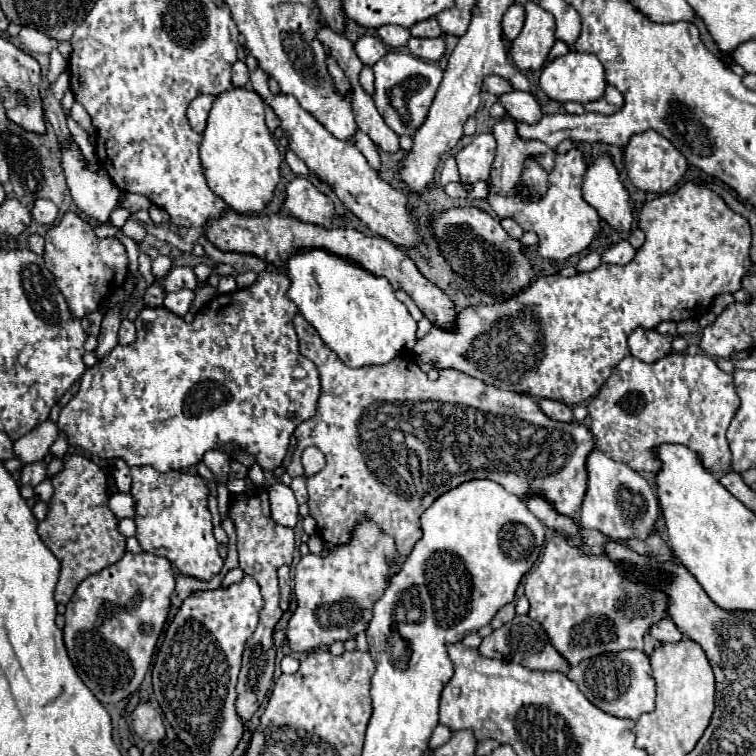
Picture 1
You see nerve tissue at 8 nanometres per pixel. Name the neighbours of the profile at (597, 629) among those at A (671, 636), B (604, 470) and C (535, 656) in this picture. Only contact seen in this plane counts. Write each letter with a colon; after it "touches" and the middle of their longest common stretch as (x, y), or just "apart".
A: touches (657, 623)
B: touches (608, 535)
C: touches (550, 640)

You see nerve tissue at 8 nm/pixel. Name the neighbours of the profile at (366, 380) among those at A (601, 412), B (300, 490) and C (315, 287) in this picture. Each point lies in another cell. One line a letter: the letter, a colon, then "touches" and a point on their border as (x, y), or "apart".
A: touches (593, 437)
B: touches (307, 490)
C: touches (336, 353)

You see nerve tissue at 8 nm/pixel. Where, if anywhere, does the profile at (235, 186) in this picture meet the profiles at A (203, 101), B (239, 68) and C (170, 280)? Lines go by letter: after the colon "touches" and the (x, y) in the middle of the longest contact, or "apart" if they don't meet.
A: touches (208, 115)
B: touches (241, 86)
C: apart

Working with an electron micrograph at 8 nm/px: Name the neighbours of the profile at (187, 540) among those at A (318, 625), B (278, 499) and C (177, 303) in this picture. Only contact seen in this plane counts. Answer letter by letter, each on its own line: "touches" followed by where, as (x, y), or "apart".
A: apart
B: apart
C: apart

